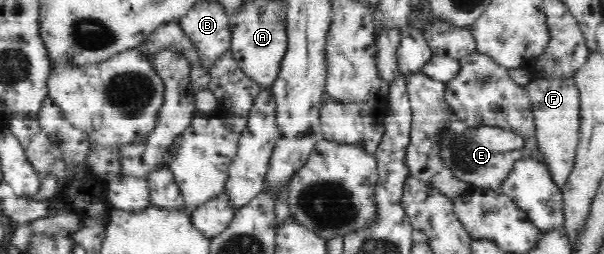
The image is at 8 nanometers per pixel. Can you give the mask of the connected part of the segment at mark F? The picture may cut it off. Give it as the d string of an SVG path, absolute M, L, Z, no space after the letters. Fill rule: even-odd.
M570 78L533 79L524 86L530 97L531 109L535 116L537 144L545 155L545 166L553 181L561 189L568 180L574 166L575 154L579 143L580 93Z

